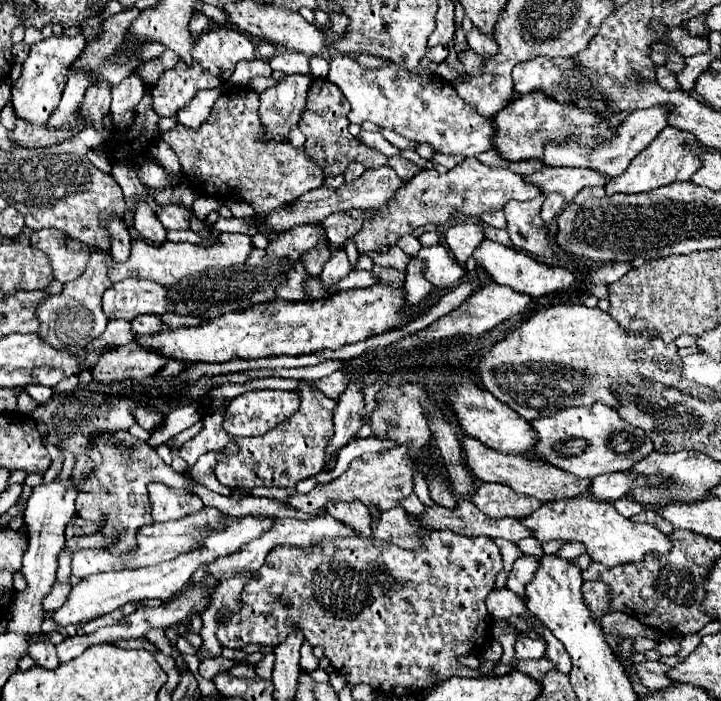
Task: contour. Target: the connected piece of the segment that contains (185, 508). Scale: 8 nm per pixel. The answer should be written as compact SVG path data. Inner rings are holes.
M150 484L150 504L152 504L152 520L166 522L166 520L180 520L192 512L200 512L204 508L202 500L196 494L188 492L174 492L162 484Z

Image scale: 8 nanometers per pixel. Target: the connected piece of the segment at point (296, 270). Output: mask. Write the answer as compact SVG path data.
M298 260L294 264L294 268L288 270L286 274L286 282L276 286L274 290L274 298L272 300L288 300L288 302L302 302L302 300L310 300L310 296L304 290L306 280L312 278L308 274L308 270L304 268L304 262Z

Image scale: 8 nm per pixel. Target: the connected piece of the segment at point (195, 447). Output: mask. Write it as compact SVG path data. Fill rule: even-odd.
M216 412L212 416L206 416L202 430L192 440L186 442L186 448L182 448L182 460L186 460L188 466L192 468L200 454L208 450L222 452L228 444L230 436L222 432L222 412Z

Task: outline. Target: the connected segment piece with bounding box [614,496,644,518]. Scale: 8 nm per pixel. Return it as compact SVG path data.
M626 496L626 498L616 500L616 502L614 502L614 506L616 506L616 510L618 510L622 516L626 516L626 518L636 516L636 514L644 508L644 506L640 506L636 500L630 500L628 496Z

